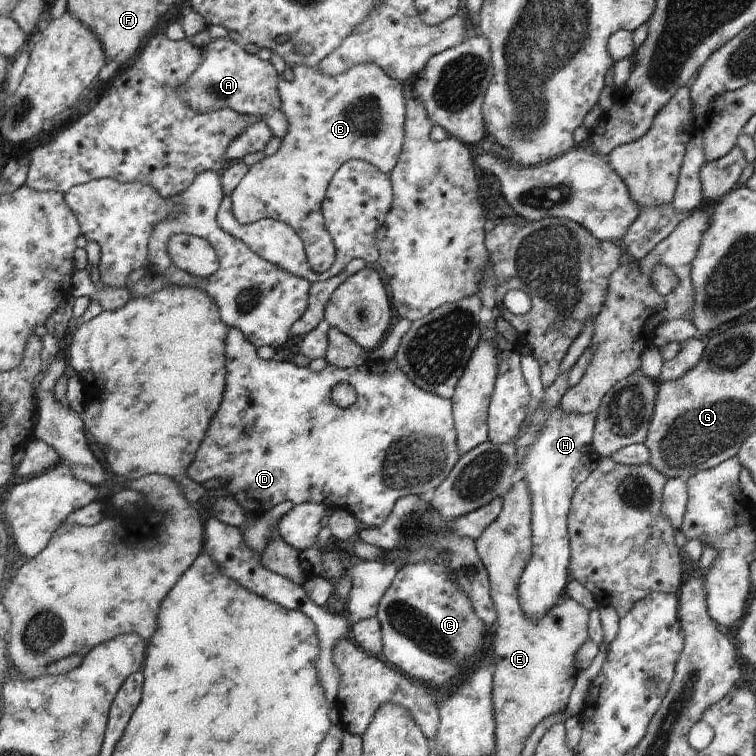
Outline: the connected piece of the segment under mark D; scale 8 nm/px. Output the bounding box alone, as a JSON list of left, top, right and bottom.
[188,329,460,527]

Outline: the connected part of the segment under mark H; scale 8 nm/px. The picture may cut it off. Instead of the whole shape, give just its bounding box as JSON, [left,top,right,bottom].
[517,405,603,622]

